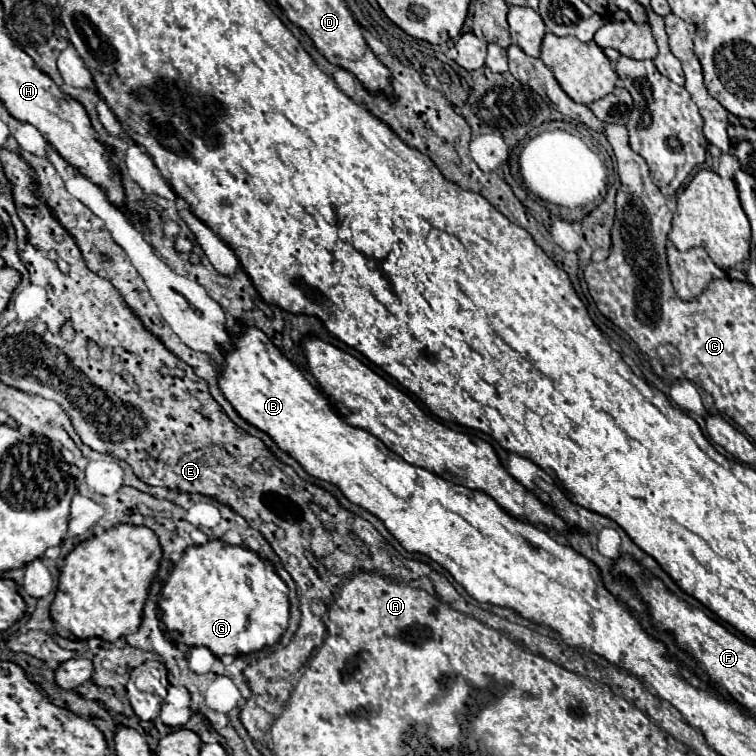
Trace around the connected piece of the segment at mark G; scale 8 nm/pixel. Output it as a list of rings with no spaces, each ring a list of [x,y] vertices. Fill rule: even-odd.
[[[211,540],[203,546],[191,546],[175,564],[159,598],[161,620],[173,642],[185,646],[205,646],[215,656],[249,654],[265,646],[275,646],[289,624],[287,586],[255,552],[243,546],[231,546],[221,540]]]

